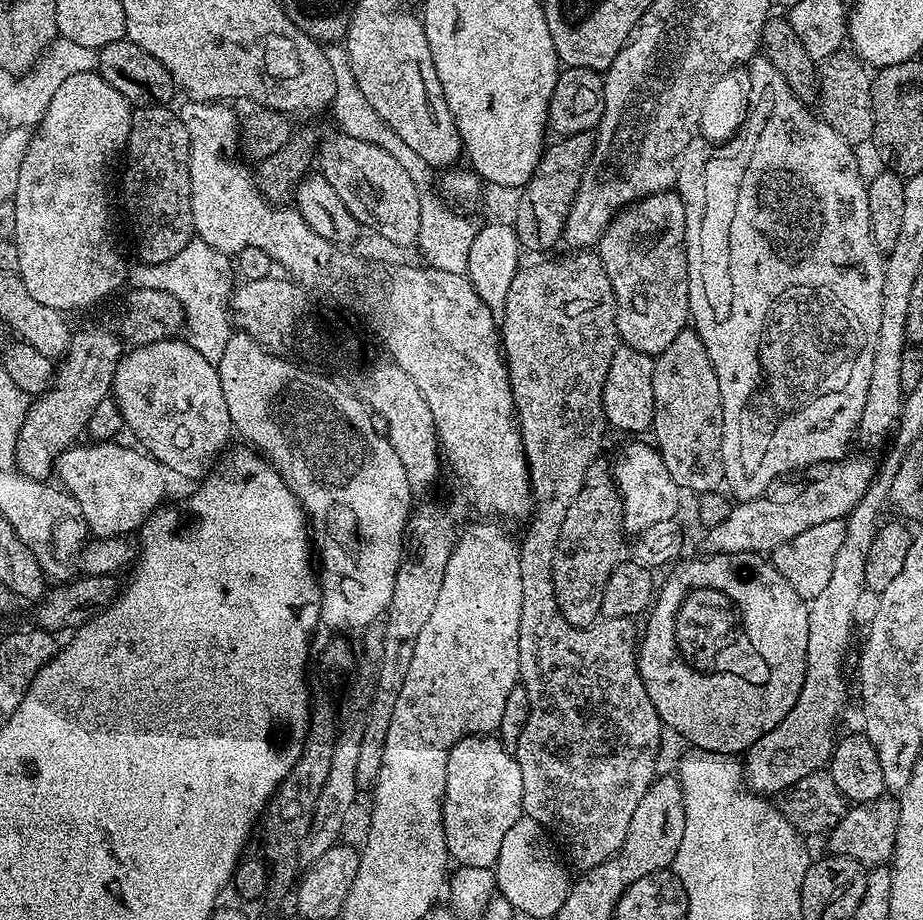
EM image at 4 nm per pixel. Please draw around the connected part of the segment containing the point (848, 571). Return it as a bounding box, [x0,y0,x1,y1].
[742,452,901,794]

